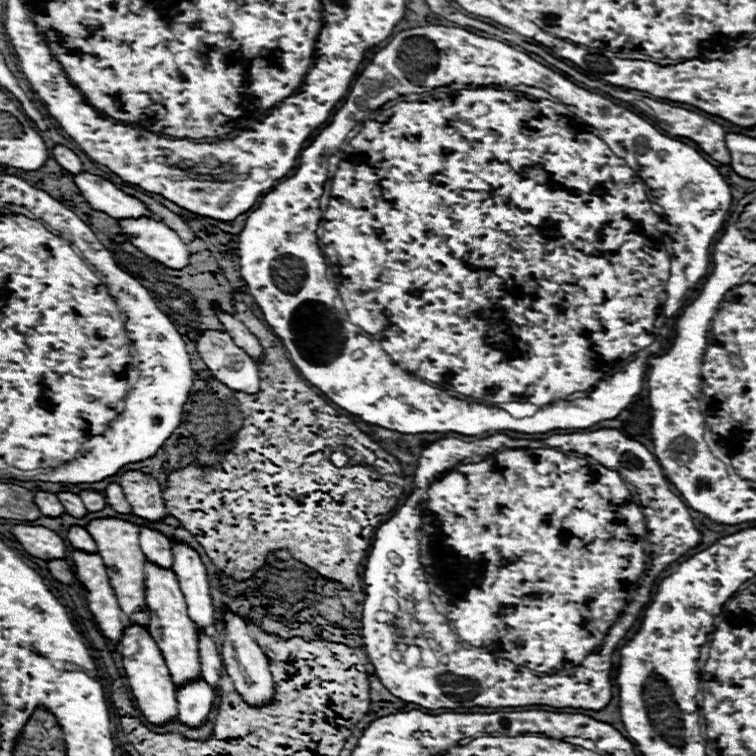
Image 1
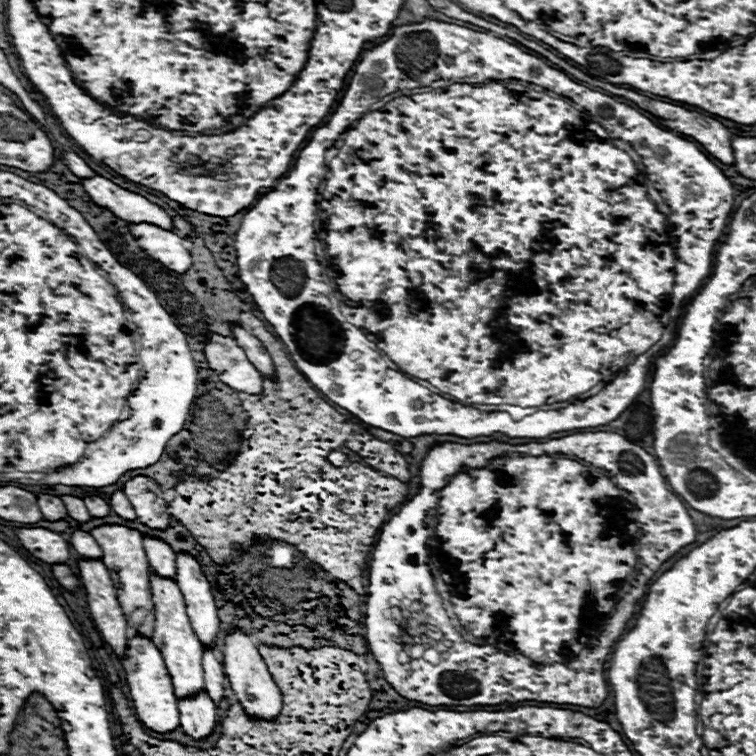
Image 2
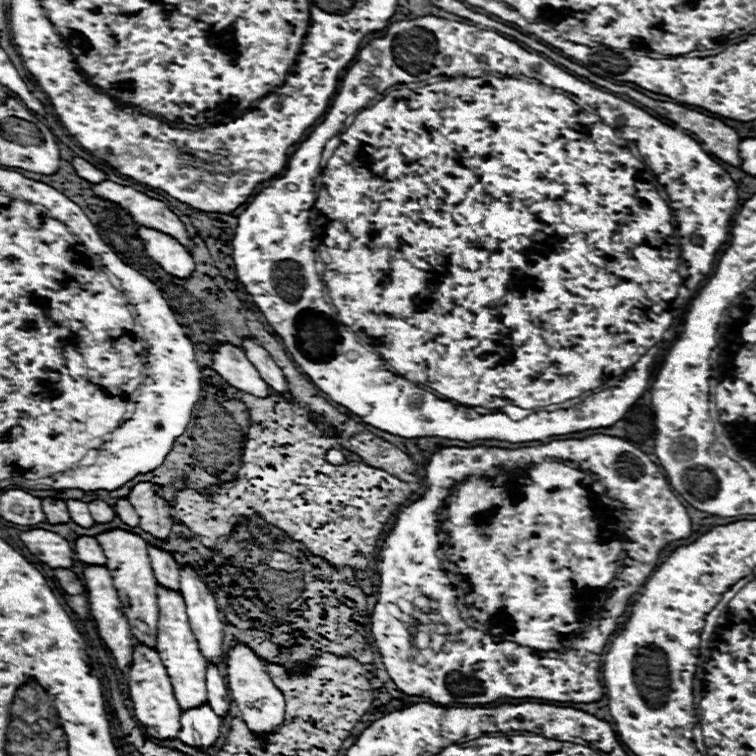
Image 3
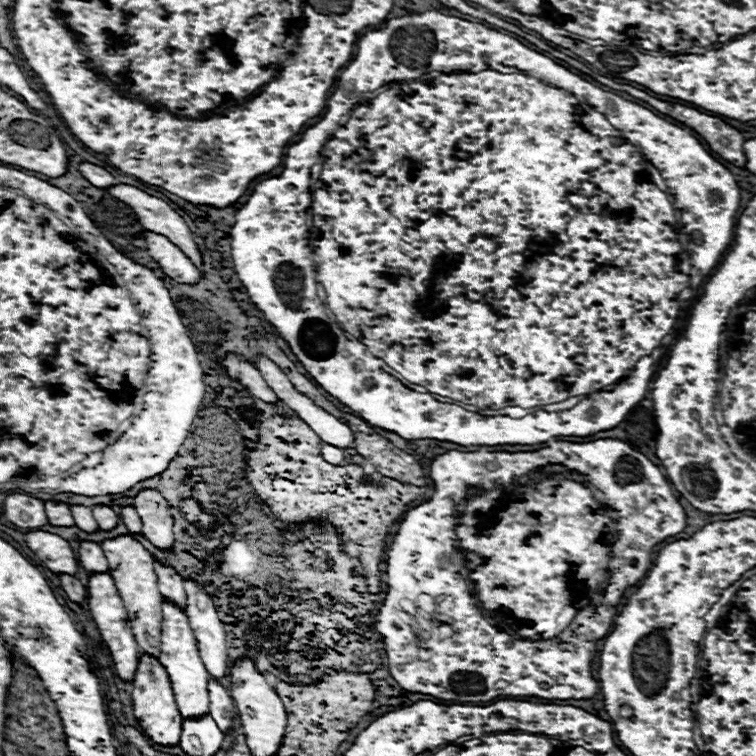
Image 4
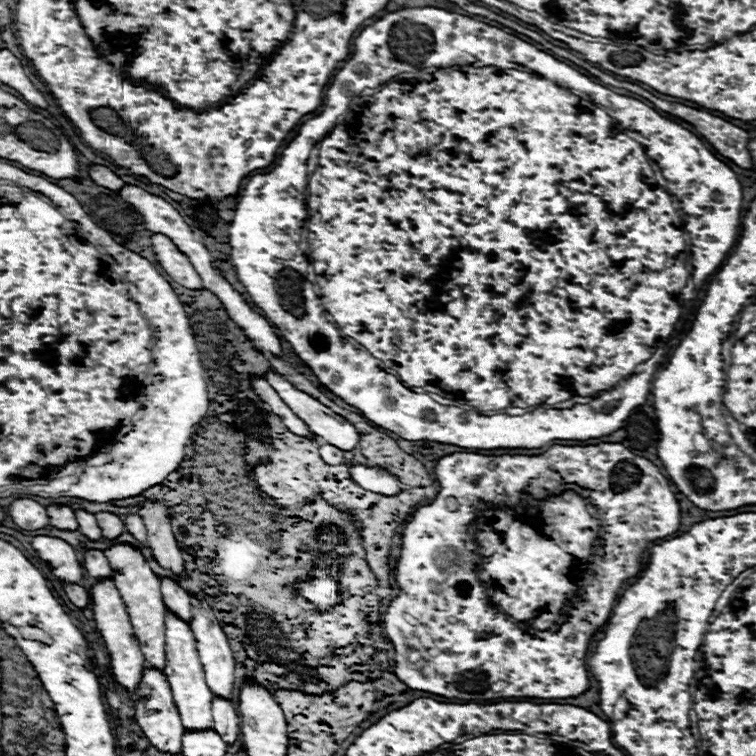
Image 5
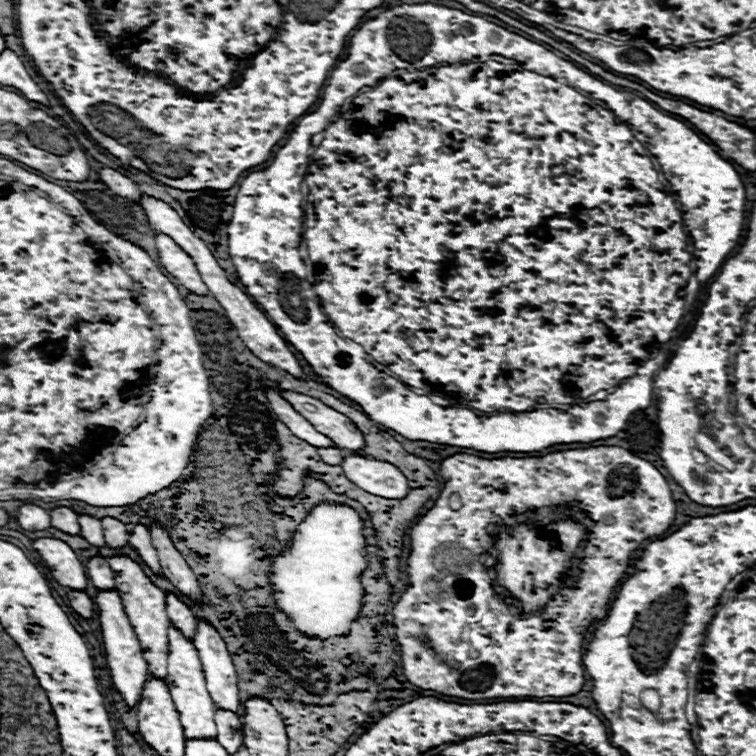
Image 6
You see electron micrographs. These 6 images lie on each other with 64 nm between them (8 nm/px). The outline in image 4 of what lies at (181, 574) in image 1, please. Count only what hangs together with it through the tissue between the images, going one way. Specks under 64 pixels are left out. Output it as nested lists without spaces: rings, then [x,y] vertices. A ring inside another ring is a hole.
[[[184,580],[184,590],[186,590],[186,614],[190,620],[190,628],[198,640],[198,650],[202,662],[206,662],[206,670],[210,676],[222,680],[228,676],[228,666],[232,664],[226,652],[226,632],[224,632],[224,622],[218,618],[216,606],[212,602],[212,596],[194,580]]]

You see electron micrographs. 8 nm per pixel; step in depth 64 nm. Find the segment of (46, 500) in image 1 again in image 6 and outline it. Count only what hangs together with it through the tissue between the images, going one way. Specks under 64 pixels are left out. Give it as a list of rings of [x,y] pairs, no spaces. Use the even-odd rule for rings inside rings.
[[[64,506],[54,508],[54,510],[50,510],[50,516],[52,516],[52,526],[54,528],[58,528],[58,530],[62,530],[66,534],[74,534],[74,536],[80,532],[78,520],[76,520],[78,516],[70,508],[64,508]]]

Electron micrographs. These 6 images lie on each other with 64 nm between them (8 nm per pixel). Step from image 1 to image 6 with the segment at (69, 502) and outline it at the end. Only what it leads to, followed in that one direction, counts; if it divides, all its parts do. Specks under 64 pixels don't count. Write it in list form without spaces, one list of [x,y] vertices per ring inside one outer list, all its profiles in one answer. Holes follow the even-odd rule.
[[[80,514],[78,516],[78,524],[80,524],[80,536],[86,538],[92,546],[104,546],[104,534],[102,534],[102,524],[98,518]]]

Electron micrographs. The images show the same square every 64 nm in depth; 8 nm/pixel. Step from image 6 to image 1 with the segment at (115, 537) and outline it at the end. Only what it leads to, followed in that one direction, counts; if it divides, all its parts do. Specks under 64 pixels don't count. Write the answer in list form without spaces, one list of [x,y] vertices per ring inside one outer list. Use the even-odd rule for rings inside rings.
[[[82,490],[80,492],[80,498],[84,502],[84,506],[90,510],[90,512],[96,512],[96,510],[102,510],[106,506],[106,498],[96,492],[96,490]]]

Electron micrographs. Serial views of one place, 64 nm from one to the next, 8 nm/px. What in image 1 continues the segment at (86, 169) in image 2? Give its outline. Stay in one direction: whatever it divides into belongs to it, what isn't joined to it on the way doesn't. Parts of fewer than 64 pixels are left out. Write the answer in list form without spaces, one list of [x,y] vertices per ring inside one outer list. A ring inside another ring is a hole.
[[[56,144],[52,150],[52,158],[60,164],[60,166],[64,166],[68,172],[72,172],[72,174],[76,174],[76,172],[82,172],[84,168],[82,168],[82,162],[80,162],[80,158],[70,150],[70,148],[66,148],[66,146],[60,146],[60,144]]]

